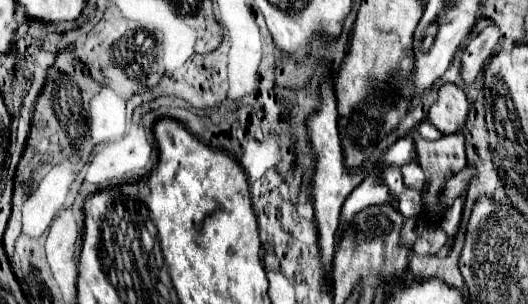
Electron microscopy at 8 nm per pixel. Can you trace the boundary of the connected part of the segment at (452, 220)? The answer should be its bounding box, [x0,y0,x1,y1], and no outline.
[440,200,463,237]

